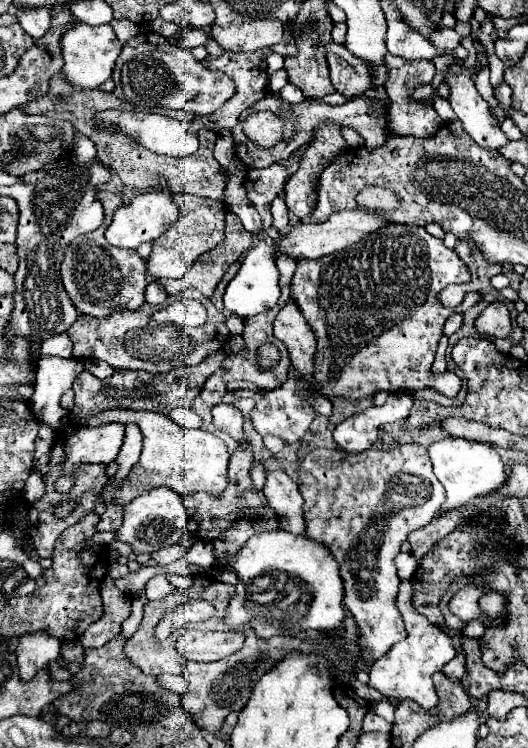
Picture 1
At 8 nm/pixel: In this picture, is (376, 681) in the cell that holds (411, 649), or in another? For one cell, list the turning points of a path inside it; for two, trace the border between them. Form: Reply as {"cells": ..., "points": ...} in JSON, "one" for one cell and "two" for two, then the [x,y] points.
{"cells":"one","points":[[395,661]]}

